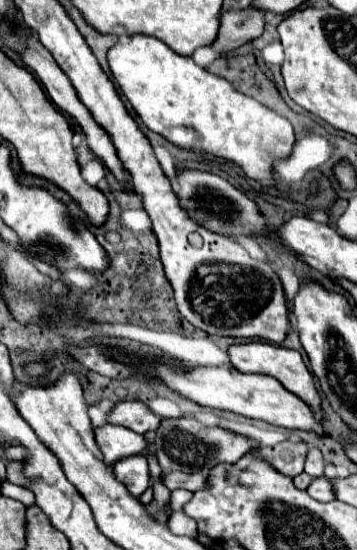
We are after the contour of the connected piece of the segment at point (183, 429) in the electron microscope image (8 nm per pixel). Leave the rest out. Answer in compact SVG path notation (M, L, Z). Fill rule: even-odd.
M192 416L162 420L156 430L156 440L154 440L154 452L156 452L160 468L180 470L180 472L200 472L200 470L210 470L212 466L220 462L236 462L246 452L256 450L258 446L260 444L248 436L240 436L240 434L234 434L232 430L218 428L218 426L214 428L204 426Z

